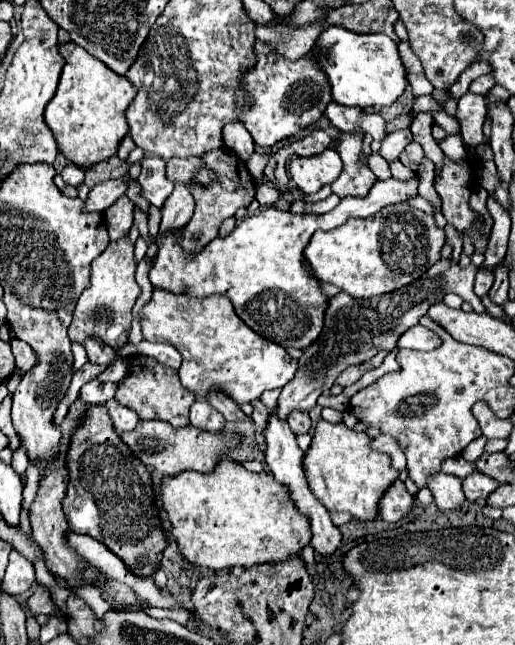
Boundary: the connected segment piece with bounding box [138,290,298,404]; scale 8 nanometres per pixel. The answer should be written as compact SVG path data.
M154 290L150 302L140 308L138 316L144 340L172 344L182 354L180 382L200 400L204 400L208 390L224 390L236 404L250 404L264 390L284 388L298 370L298 362L290 358L286 348L268 342L248 328L236 316L232 302L220 294L196 298Z

